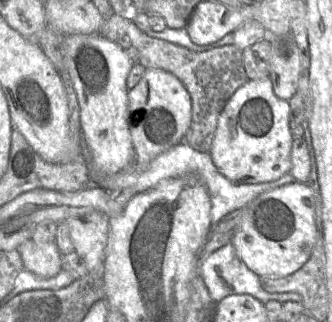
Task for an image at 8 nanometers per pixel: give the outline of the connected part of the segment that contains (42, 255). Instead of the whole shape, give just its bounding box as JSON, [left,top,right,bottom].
[19,239,62,278]

